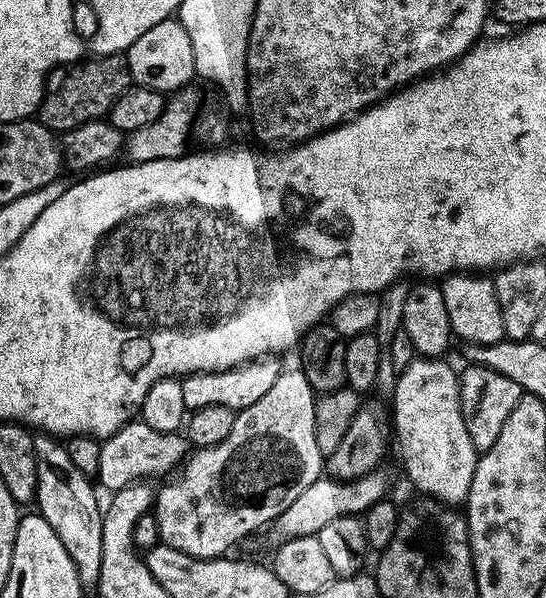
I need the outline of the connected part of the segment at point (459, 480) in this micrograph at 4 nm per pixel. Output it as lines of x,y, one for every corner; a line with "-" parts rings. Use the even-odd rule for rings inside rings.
414,357
411,365
399,372
391,396
391,427
397,430
405,471
421,490
418,492
439,503
461,505
469,498
479,452
471,441
471,433
467,433
467,425
463,425
458,372
445,362
444,358

